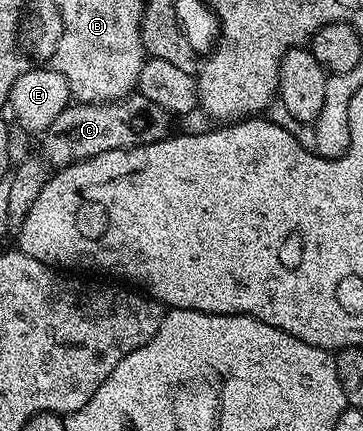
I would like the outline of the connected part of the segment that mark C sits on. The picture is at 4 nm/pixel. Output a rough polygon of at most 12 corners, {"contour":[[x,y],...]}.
{"contour":[[138,93],[71,103],[42,133],[48,166],[170,136]]}

